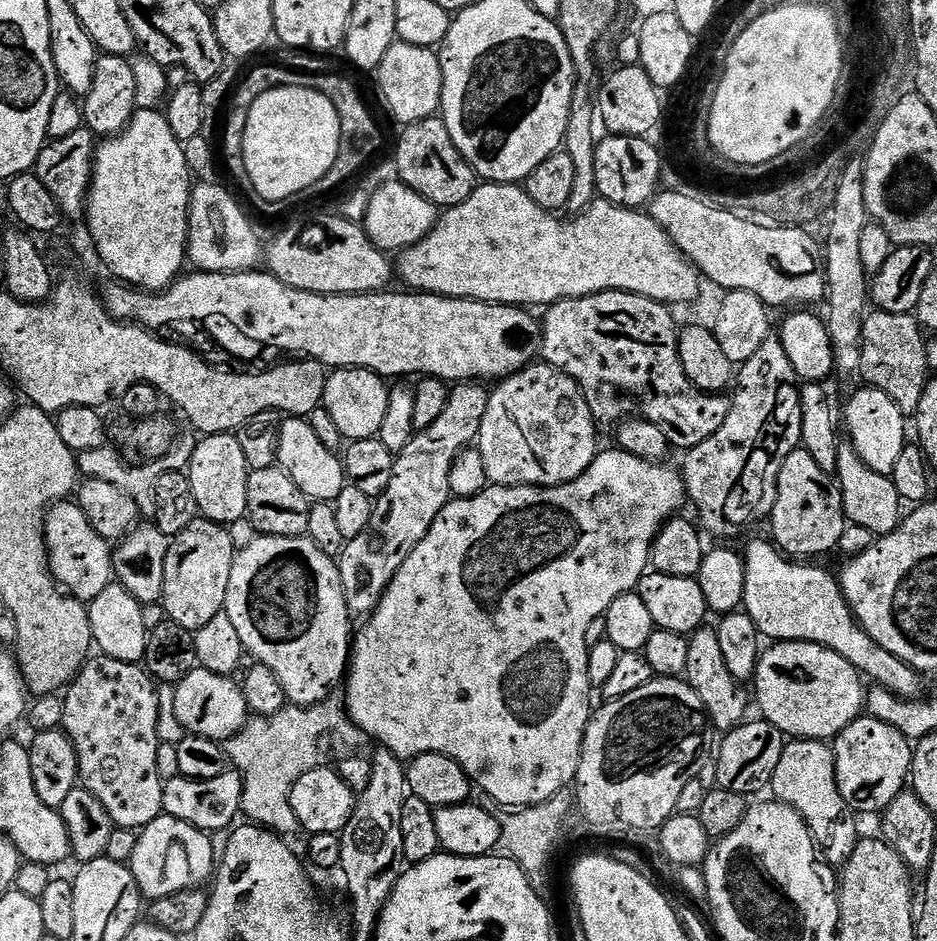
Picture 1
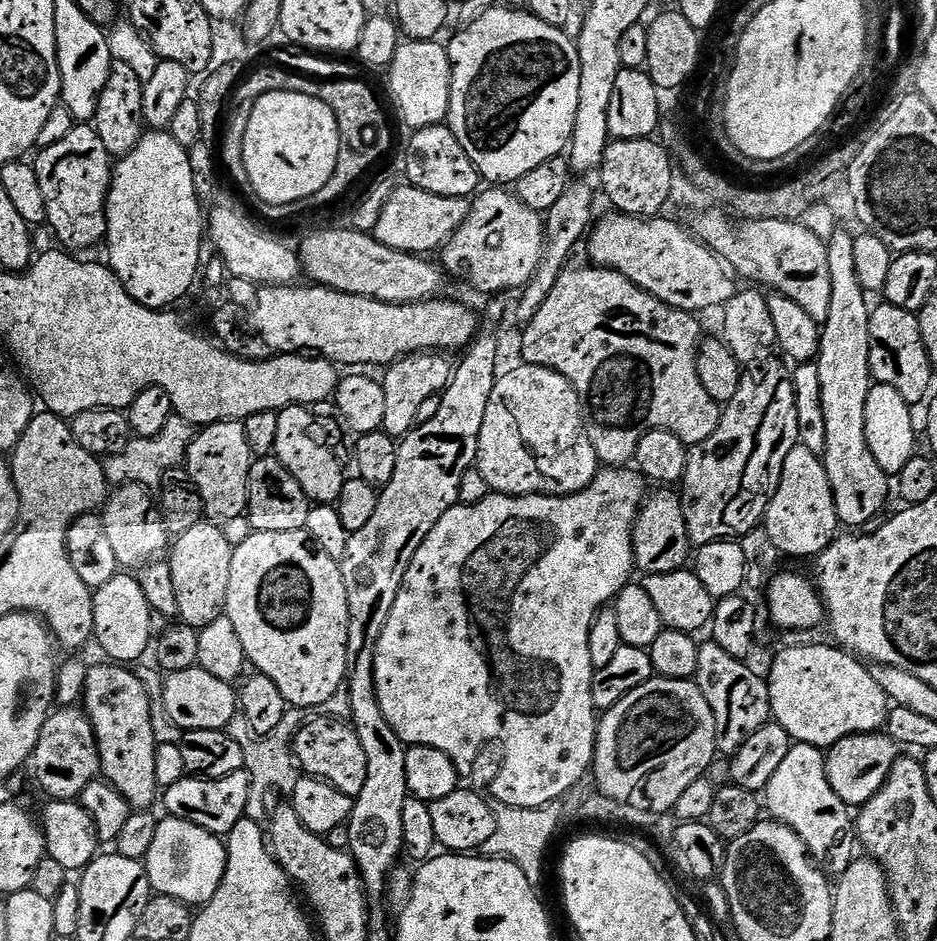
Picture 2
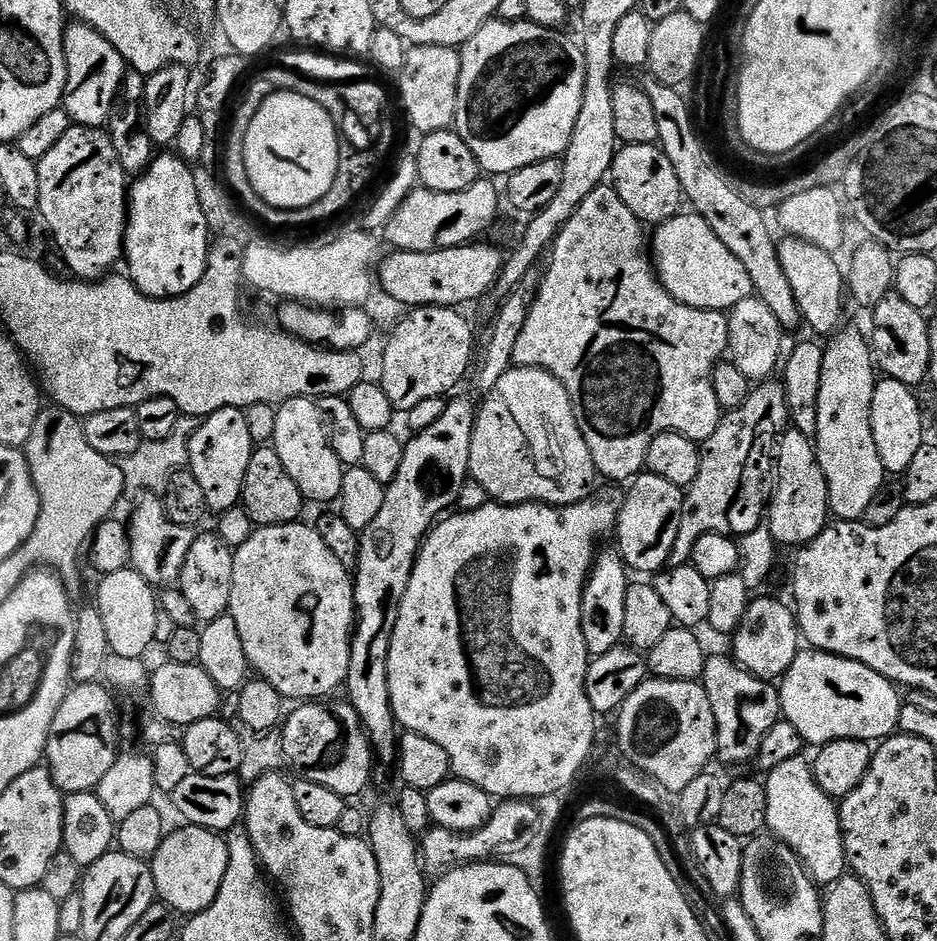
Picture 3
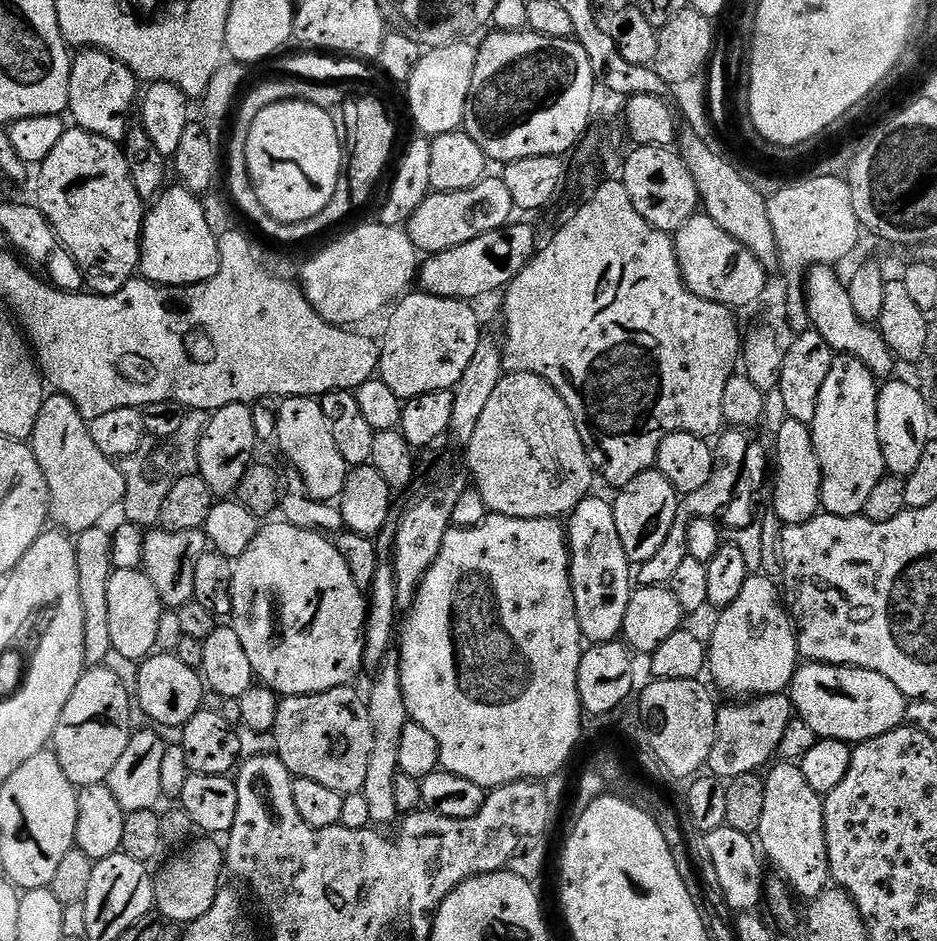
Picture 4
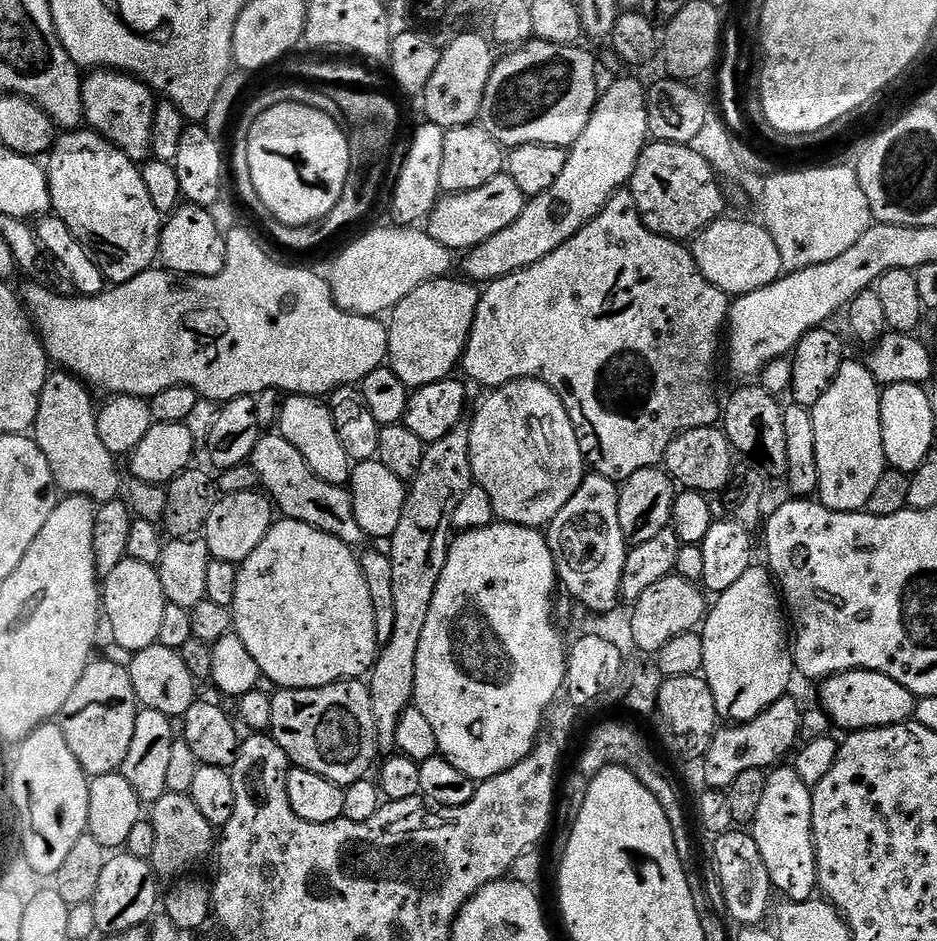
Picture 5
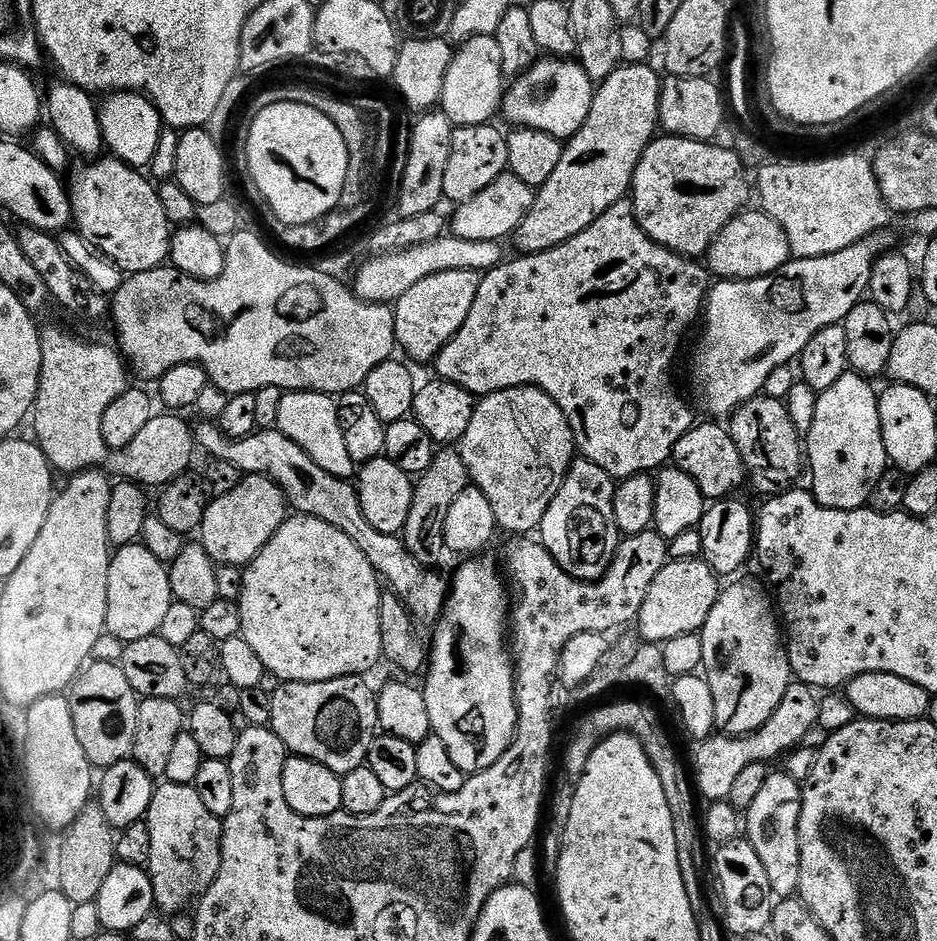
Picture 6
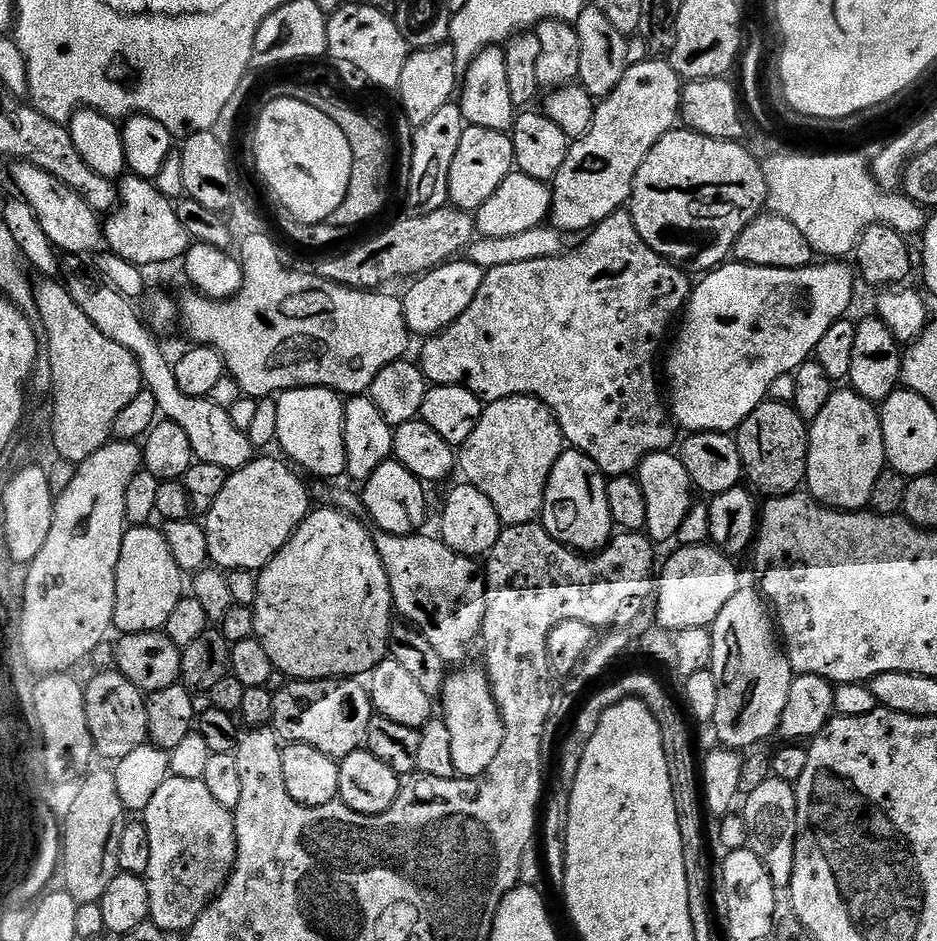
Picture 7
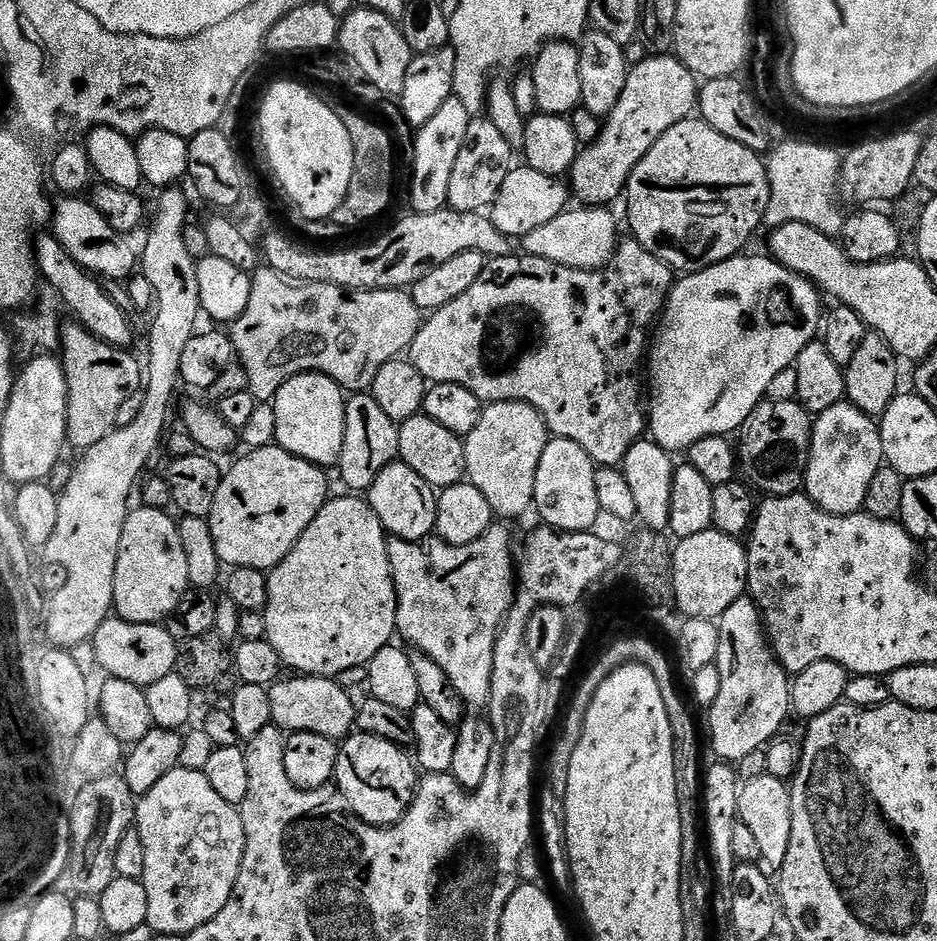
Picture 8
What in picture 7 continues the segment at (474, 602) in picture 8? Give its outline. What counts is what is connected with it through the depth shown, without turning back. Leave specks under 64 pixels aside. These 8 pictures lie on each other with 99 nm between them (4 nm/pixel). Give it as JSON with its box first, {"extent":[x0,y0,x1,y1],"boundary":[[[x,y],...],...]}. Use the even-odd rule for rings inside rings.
{"extent":[372,531,486,666],"boundary":[[[377,531],[372,537],[374,546],[378,550],[378,558],[382,558],[382,566],[386,566],[386,574],[390,578],[390,590],[392,591],[392,602],[397,613],[400,612],[405,621],[417,628],[438,650],[445,665],[460,666],[468,656],[472,643],[477,643],[481,635],[483,619],[486,615],[485,577],[478,571],[476,573],[477,561],[470,556],[463,556],[450,546],[446,546],[443,540],[435,535],[413,534],[411,536],[395,536],[389,532]]]}

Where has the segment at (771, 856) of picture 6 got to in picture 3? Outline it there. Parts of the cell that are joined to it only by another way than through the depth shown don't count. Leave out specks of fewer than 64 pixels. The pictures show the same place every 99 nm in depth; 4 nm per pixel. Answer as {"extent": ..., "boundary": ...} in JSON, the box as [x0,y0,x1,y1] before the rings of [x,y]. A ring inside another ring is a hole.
{"extent":[766,755,849,886],"boundary":[[[803,755],[782,762],[773,772],[767,773],[766,828],[794,854],[807,870],[808,875],[820,886],[838,883],[849,871],[844,850],[844,831],[840,825],[840,809],[837,801],[828,796],[815,780],[813,765]]]}

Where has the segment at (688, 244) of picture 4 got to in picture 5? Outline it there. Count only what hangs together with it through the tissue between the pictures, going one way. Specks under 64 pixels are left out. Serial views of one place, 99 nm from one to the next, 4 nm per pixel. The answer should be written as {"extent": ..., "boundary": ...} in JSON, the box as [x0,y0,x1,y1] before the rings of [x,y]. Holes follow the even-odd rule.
{"extent":[691,219,785,298],"boundary":[[[728,219],[715,220],[708,228],[703,228],[699,236],[691,241],[692,257],[698,266],[698,270],[702,270],[706,282],[718,286],[718,290],[725,292],[729,298],[735,298],[750,294],[754,290],[762,290],[780,279],[785,271],[782,256],[778,252],[778,246],[775,245],[775,239],[771,237],[763,223],[751,224],[748,220]]]}

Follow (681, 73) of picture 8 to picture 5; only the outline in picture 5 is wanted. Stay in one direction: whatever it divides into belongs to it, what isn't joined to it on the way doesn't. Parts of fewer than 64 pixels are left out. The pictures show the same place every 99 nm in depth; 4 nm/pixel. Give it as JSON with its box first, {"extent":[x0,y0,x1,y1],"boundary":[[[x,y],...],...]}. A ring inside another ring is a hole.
{"extent":[463,80,649,282],"boundary":[[[616,80],[605,92],[603,89],[586,130],[582,130],[580,137],[573,142],[566,166],[554,181],[554,186],[550,186],[546,194],[531,197],[522,214],[518,214],[506,230],[498,230],[494,238],[471,249],[465,255],[468,257],[464,260],[463,275],[472,282],[501,280],[526,266],[534,266],[534,262],[558,250],[558,246],[589,224],[604,209],[606,202],[610,202],[610,198],[631,181],[638,158],[649,139],[647,101],[645,85],[636,80]]]}

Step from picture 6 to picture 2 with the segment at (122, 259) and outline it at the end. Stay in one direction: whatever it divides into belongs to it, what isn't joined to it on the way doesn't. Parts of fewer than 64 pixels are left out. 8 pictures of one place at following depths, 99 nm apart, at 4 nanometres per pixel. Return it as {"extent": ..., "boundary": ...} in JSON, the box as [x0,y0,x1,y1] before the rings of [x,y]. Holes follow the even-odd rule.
{"extent":[34,122,114,250],"boundary":[[[88,122],[77,123],[70,130],[70,134],[62,138],[62,142],[54,142],[54,146],[39,149],[38,155],[40,157],[34,160],[34,167],[38,174],[38,186],[42,186],[42,194],[46,197],[47,227],[52,227],[53,234],[64,243],[61,245],[68,250],[92,248],[99,240],[101,243],[108,235],[104,207],[112,185],[114,157],[106,150],[102,138],[98,138],[95,127]]]}

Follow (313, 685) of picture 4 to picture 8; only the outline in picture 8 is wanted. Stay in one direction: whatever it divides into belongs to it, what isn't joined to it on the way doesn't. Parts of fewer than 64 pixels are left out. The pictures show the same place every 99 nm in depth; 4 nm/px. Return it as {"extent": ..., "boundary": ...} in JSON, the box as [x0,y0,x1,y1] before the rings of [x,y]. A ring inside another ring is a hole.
{"extent":[263,494,397,678],"boundary":[[[356,494],[343,495],[337,500],[329,499],[318,510],[314,522],[294,542],[294,550],[267,573],[268,601],[263,611],[266,638],[274,646],[281,665],[285,669],[293,668],[291,671],[296,674],[340,678],[351,668],[363,669],[397,635],[396,587],[388,557],[389,537],[367,499]]]}

